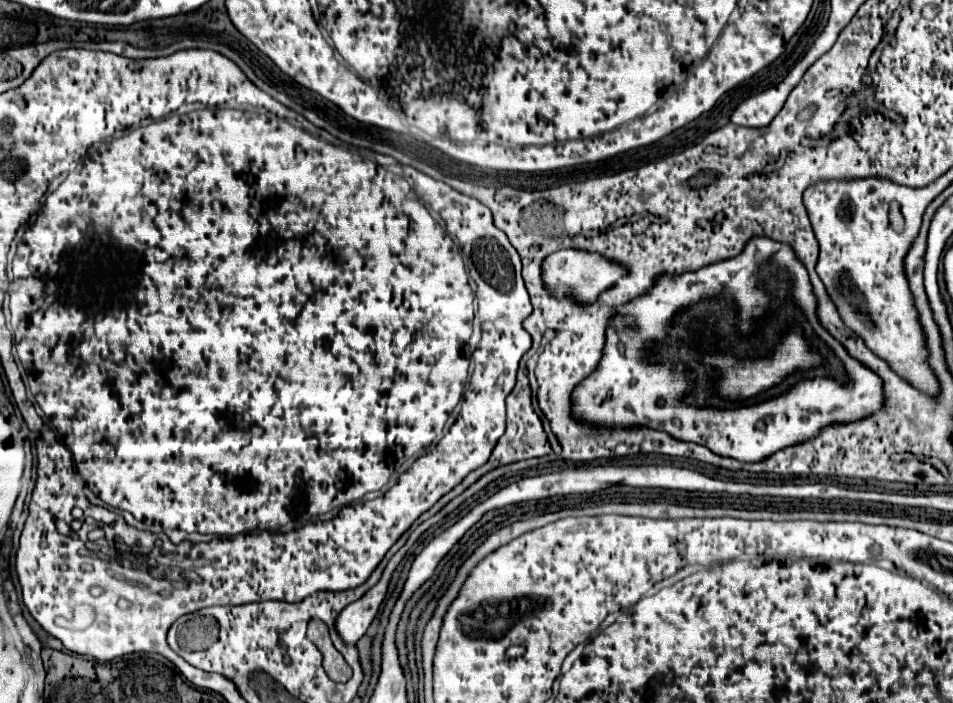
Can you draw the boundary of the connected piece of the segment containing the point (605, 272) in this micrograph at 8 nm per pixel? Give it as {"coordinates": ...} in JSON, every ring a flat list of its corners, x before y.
{"coordinates":[[560,250,550,254,544,264,544,282,548,286,548,290,558,296,572,296,578,302,590,302,594,298,598,298,606,288,614,286,614,282,624,276,624,268,618,264,612,264,610,260,596,256,596,254,588,254,588,252,580,252,580,250]]}

